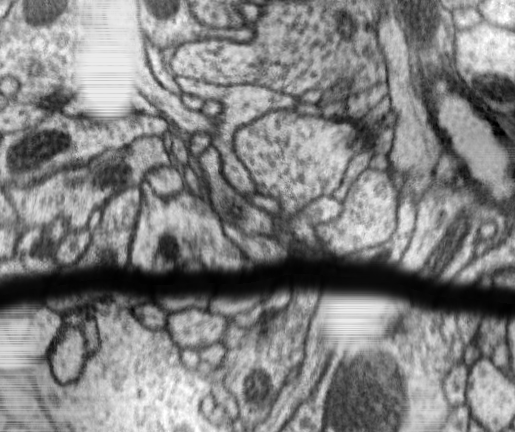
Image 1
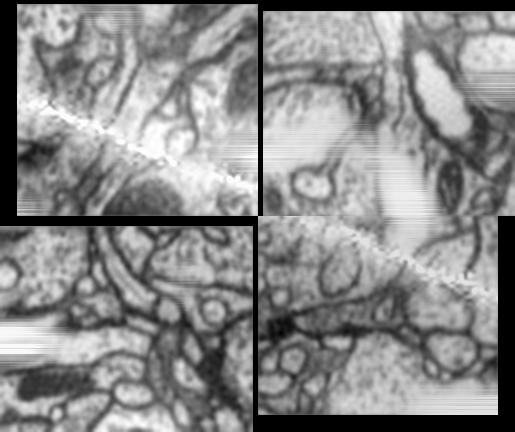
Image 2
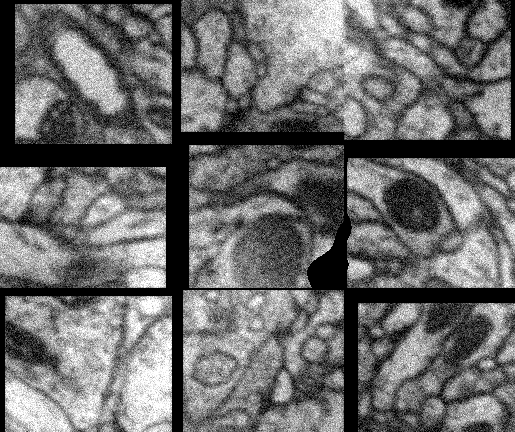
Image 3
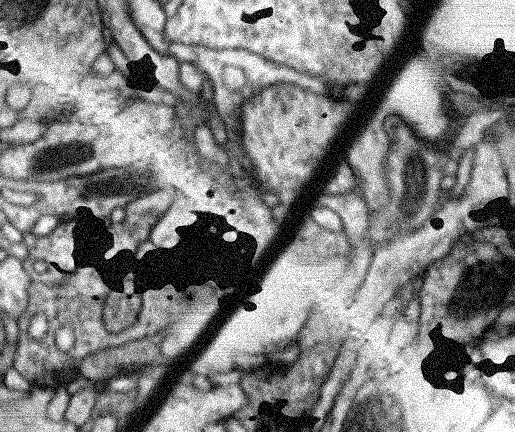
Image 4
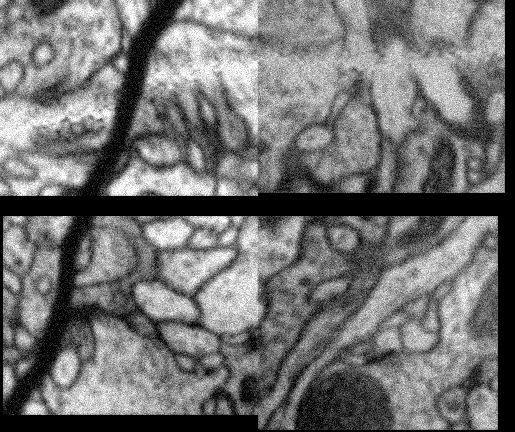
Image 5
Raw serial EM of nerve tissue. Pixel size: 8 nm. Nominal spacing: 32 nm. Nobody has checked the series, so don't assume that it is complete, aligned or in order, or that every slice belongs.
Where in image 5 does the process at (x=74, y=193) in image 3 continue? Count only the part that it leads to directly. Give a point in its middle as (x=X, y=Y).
(x=256, y=365)

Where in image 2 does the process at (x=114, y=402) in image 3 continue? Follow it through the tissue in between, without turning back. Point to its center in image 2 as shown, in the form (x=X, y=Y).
(x=357, y=76)

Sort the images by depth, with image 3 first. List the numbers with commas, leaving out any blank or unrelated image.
3, 2, 4, 5, 1

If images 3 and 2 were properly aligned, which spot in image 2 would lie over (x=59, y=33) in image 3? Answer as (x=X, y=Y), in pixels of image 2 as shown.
(x=415, y=45)

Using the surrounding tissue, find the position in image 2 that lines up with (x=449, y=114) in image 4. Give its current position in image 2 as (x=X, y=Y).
(x=484, y=132)

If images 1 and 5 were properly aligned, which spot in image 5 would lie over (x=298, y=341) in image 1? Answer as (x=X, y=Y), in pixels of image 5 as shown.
(x=269, y=369)

